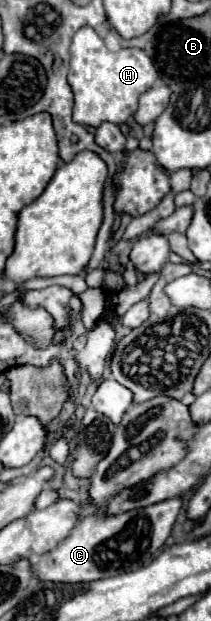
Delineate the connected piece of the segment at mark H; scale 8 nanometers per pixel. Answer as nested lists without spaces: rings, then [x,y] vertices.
[[[82,27],[72,37],[68,83],[74,91],[74,121],[98,127],[102,121],[124,123],[138,111],[138,97],[148,91],[158,77],[152,59],[138,47],[108,51],[92,27]]]

